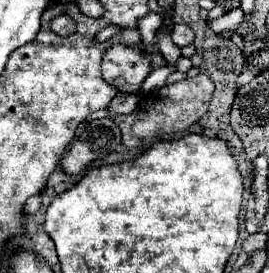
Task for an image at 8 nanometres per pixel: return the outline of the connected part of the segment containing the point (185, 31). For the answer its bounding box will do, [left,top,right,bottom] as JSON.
[171,24,195,47]

